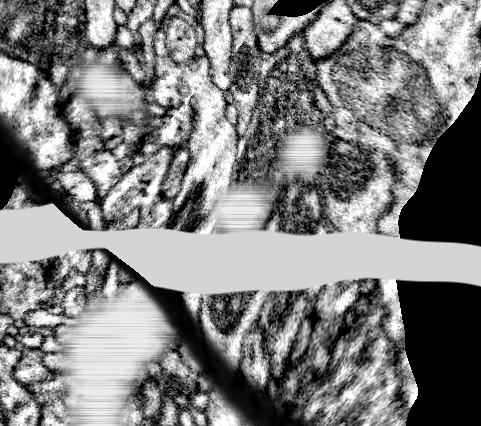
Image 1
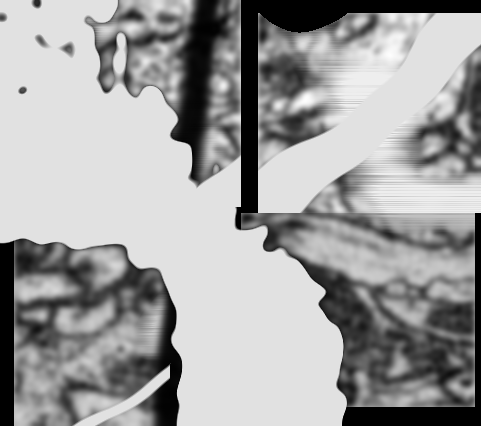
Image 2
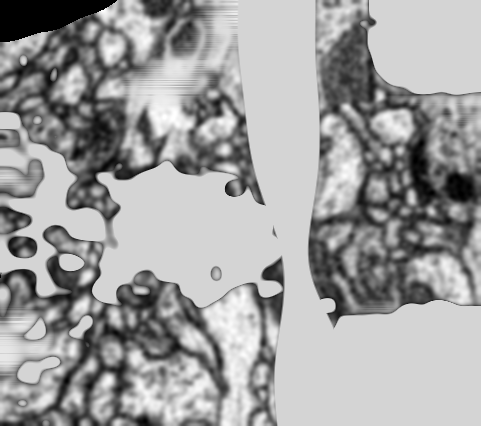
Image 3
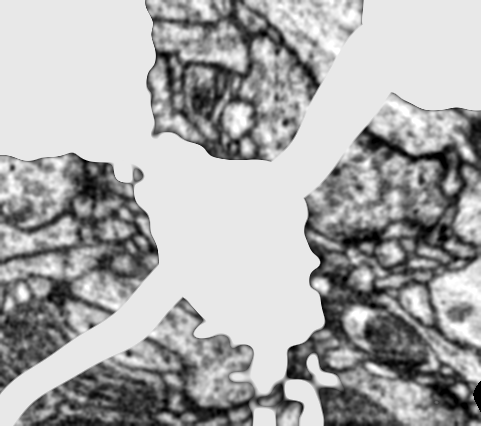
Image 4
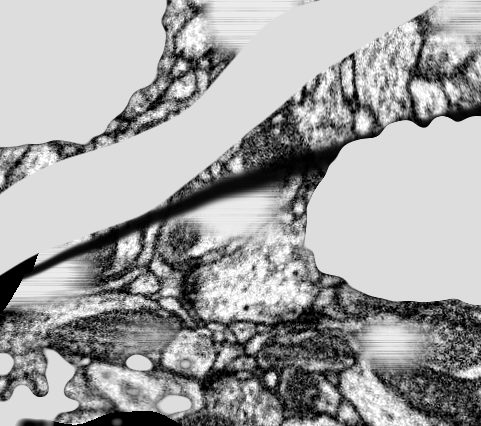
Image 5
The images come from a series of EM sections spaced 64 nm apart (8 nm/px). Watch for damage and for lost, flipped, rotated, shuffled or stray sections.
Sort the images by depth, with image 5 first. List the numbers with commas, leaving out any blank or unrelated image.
5, 4, 3, 2, 1

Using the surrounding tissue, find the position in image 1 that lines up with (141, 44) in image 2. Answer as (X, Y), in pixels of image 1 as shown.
(37, 413)

